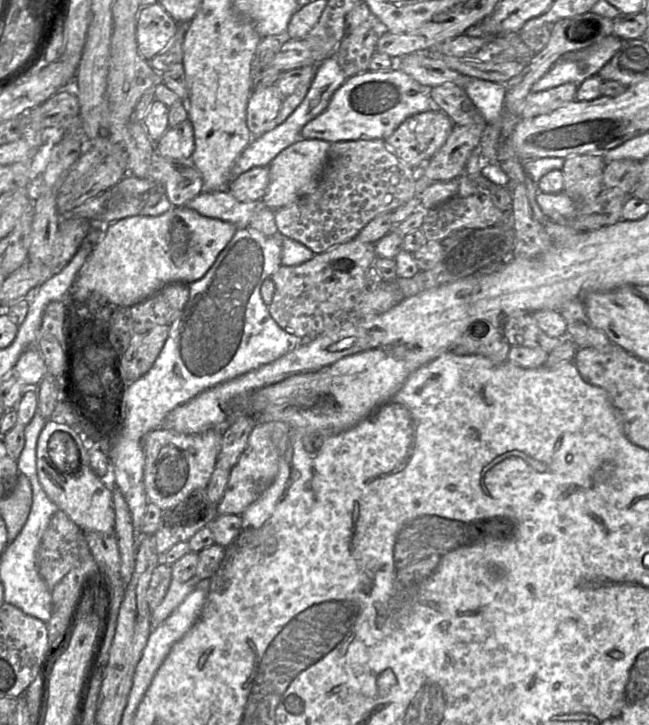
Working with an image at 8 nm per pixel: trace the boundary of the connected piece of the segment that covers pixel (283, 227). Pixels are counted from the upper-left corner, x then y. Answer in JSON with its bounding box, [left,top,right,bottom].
[275,140,417,255]

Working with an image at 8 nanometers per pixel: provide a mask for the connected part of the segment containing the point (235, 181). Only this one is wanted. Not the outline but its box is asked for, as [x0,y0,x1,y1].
[228,166,268,202]

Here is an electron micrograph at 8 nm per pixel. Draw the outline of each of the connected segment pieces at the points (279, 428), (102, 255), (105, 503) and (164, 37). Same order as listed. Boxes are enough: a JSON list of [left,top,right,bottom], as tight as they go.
[[217,422,287,515],[68,207,237,306],[37,419,115,534],[136,3,178,61]]

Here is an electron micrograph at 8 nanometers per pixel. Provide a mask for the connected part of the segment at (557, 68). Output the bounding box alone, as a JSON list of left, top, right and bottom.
[531,34,624,92]

